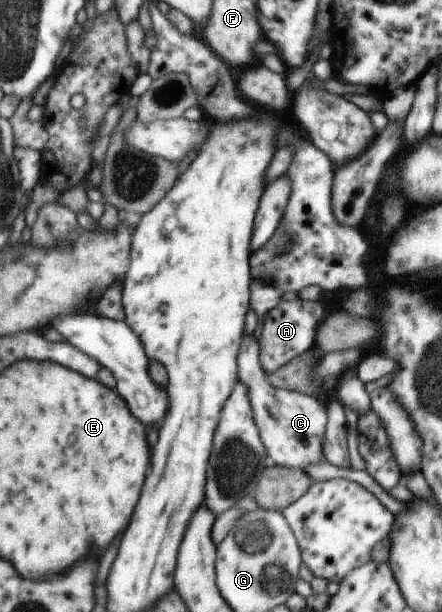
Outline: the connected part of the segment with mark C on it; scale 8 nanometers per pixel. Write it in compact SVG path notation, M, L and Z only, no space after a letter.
M243 337L243 349L239 349L239 377L248 387L252 416L271 464L303 470L306 465L325 460L322 457L324 402L293 390L274 388L258 362L258 343L254 338Z

